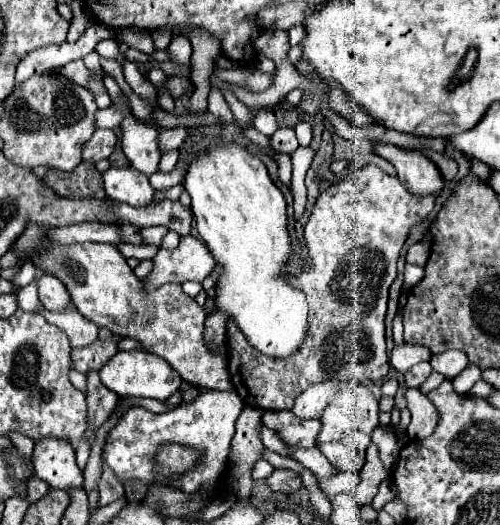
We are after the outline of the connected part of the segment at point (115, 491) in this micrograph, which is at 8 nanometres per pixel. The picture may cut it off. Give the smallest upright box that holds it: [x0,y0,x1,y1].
[98,465,124,507]

